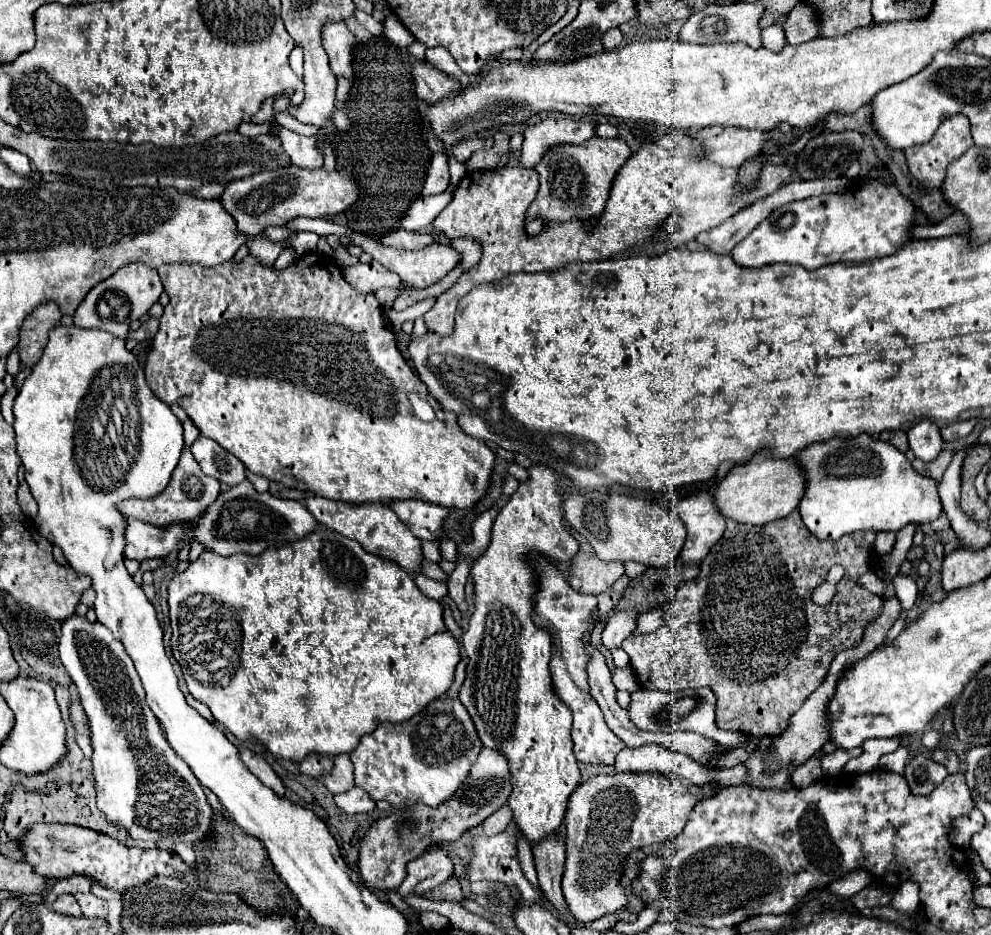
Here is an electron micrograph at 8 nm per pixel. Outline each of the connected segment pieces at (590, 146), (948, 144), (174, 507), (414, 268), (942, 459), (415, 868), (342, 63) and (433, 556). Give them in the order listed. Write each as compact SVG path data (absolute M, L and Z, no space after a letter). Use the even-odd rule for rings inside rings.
M592 137L580 145L556 145L550 147L540 163L536 165L536 171L540 175L540 191L534 199L534 203L528 209L528 217L542 217L544 221L568 221L570 217L584 217L590 219L594 215L600 215L604 211L606 199L610 195L612 179L622 167L622 163L632 155L628 145L614 137L614 139L600 139Z
M952 115L948 119L942 121L942 125L936 129L934 137L924 143L924 145L916 145L912 149L906 149L904 151L904 157L906 157L906 163L908 163L908 169L910 173L924 185L924 187L940 187L942 181L944 181L944 175L946 175L946 167L958 159L960 155L964 155L964 151L968 151L968 147L974 145L974 139L970 135L970 123L968 123L968 117L964 115Z
M184 447L182 455L180 455L180 463L176 465L176 471L172 473L172 479L166 487L164 493L160 493L154 499L148 501L140 501L140 499L132 499L122 503L122 513L126 517L134 517L140 519L144 523L152 523L152 525L172 525L176 521L186 521L186 519L194 519L198 517L208 505L212 505L216 501L220 493L220 483L208 475L202 473L200 465L196 463L196 459L190 455L190 449Z
M352 233L354 237L354 245L360 245L368 255L372 255L378 263L382 263L388 271L394 271L400 275L402 283L406 287L412 287L412 289L424 289L424 287L430 287L434 283L438 283L450 269L456 267L456 263L460 261L460 253L448 245L428 245L424 249L416 249L416 251L406 251L406 249L392 249L392 247L384 247L382 243L378 243L376 239L372 237L364 237L364 235L358 235L358 233Z
M944 449L944 451L940 451L940 455L938 455L934 461L930 461L930 463L924 463L924 461L920 461L920 459L914 459L914 461L912 461L912 467L914 467L920 475L924 475L924 477L930 477L930 479L934 479L934 481L940 481L942 475L944 475L944 471L946 471L946 467L950 465L950 461L952 461L952 451L950 451L950 449Z
M434 851L434 853L424 853L418 859L408 863L408 877L404 883L396 889L400 897L408 895L424 895L438 885L442 885L448 877L452 877L452 861L444 851Z
M328 23L322 31L324 49L330 57L330 69L336 77L344 77L354 83L354 51L360 45L348 31L346 23Z
M420 541L422 543L422 553L424 553L424 557L428 559L428 561L434 561L434 563L438 563L442 557L440 557L440 551L438 551L438 543L436 541Z

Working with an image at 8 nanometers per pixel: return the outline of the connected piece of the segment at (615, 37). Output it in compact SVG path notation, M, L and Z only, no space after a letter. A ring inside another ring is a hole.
M618 27L608 29L608 31L604 33L604 37L602 37L602 45L604 45L604 49L606 49L606 51L616 49L620 43L622 43L622 31L620 31Z

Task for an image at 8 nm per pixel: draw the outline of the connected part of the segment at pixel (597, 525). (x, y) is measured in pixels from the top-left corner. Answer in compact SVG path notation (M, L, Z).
M602 491L562 495L566 521L576 533L588 539L602 561L638 561L648 567L664 567L679 557L686 541L686 527L674 510L646 499Z

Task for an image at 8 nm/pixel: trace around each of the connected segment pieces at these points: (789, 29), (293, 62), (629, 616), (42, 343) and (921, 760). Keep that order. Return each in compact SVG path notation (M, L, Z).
M798 3L790 13L788 19L784 23L784 31L786 31L786 39L790 45L798 45L798 43L806 43L810 39L818 37L818 29L816 29L816 15L814 11L804 5Z
M296 46L289 56L289 64L299 77L303 76L303 61L302 49Z
M614 613L606 625L606 629L602 631L602 645L606 649L616 649L620 647L620 643L632 633L632 629L636 627L636 613Z
M44 303L24 321L18 341L20 361L24 365L34 365L40 359L44 347L48 345L50 329L60 321L60 317L62 313L56 303Z
M922 753L914 755L908 761L906 773L904 773L904 777L906 777L912 793L916 793L916 795L928 795L928 793L932 793L944 781L946 775L948 775L948 771L946 771L944 765L936 763L934 759L924 757Z

